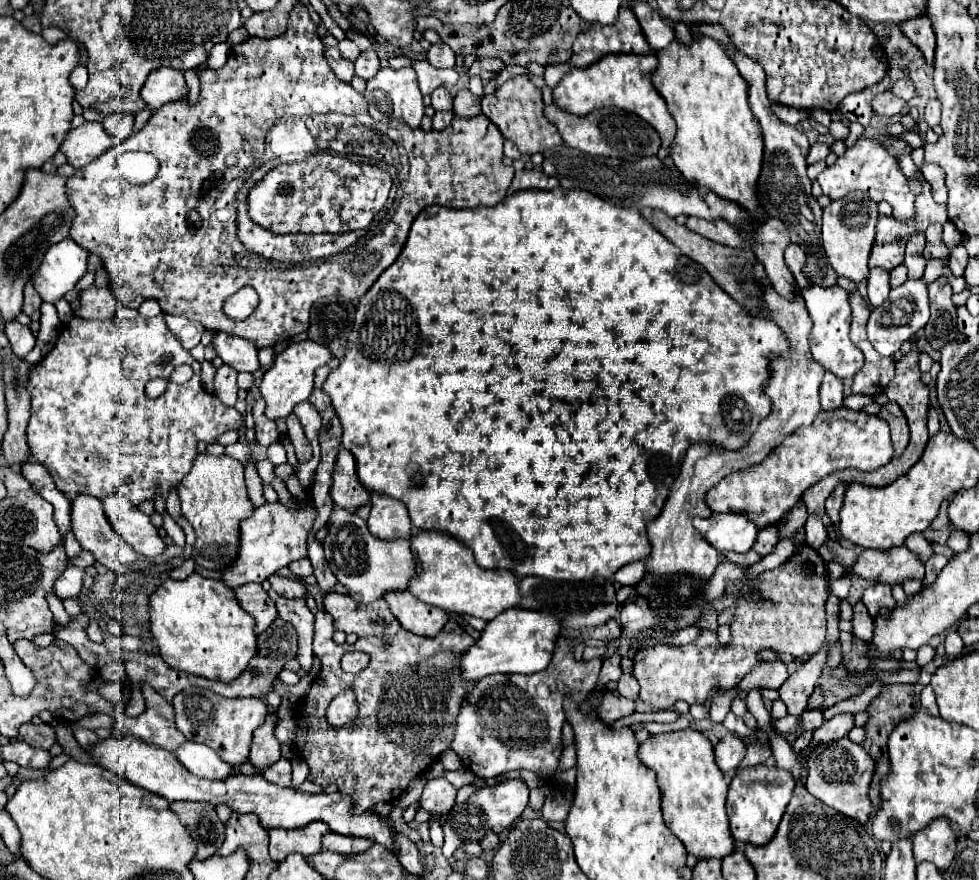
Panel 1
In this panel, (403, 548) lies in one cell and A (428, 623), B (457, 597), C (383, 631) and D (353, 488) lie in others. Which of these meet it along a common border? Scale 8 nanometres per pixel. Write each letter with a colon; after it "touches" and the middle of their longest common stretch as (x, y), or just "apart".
A: touches (395, 590)
B: touches (416, 564)
C: touches (363, 603)
D: touches (345, 510)

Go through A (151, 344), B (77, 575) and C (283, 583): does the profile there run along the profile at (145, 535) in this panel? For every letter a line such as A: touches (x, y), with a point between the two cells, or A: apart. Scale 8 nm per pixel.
A: touches (123, 495)
B: apart
C: apart

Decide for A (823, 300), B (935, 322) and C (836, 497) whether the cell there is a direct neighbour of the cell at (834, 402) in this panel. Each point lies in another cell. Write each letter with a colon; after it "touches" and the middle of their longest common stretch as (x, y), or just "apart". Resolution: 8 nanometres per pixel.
A: touches (836, 376)
B: apart
C: apart

